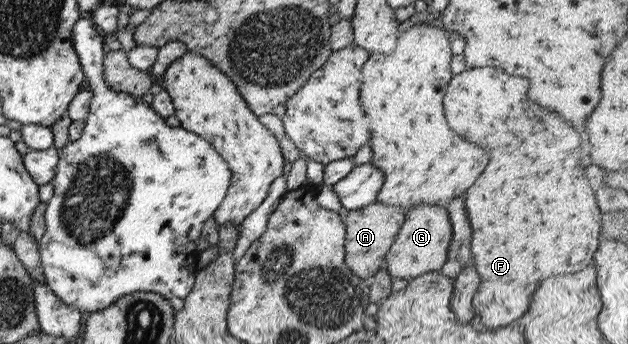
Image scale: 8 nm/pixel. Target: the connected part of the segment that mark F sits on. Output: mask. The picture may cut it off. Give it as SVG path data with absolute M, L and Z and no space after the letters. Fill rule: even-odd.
M480 67L465 69L458 74L452 75L446 85L442 104L446 122L449 124L452 132L458 132L460 136L464 136L466 140L482 146L488 152L488 166L484 168L484 172L478 176L478 180L464 192L464 208L468 214L468 222L472 228L472 240L470 240L470 250L472 250L472 258L474 258L474 266L476 272L480 276L480 284L478 290L472 298L472 308L474 312L480 314L480 320L484 326L496 328L496 326L504 326L516 318L520 318L524 312L528 310L530 304L530 296L534 292L534 288L538 286L538 282L542 282L544 278L550 278L554 274L568 274L578 272L585 266L592 263L592 255L598 246L599 233L601 232L601 212L596 205L594 196L596 192L590 188L592 184L588 184L588 180L584 178L584 170L578 164L580 160L580 138L574 132L574 128L562 120L560 116L556 116L552 110L536 104L532 104L530 100L524 100L524 94L528 90L528 79L521 76L512 76L506 74L502 69L492 67Z

